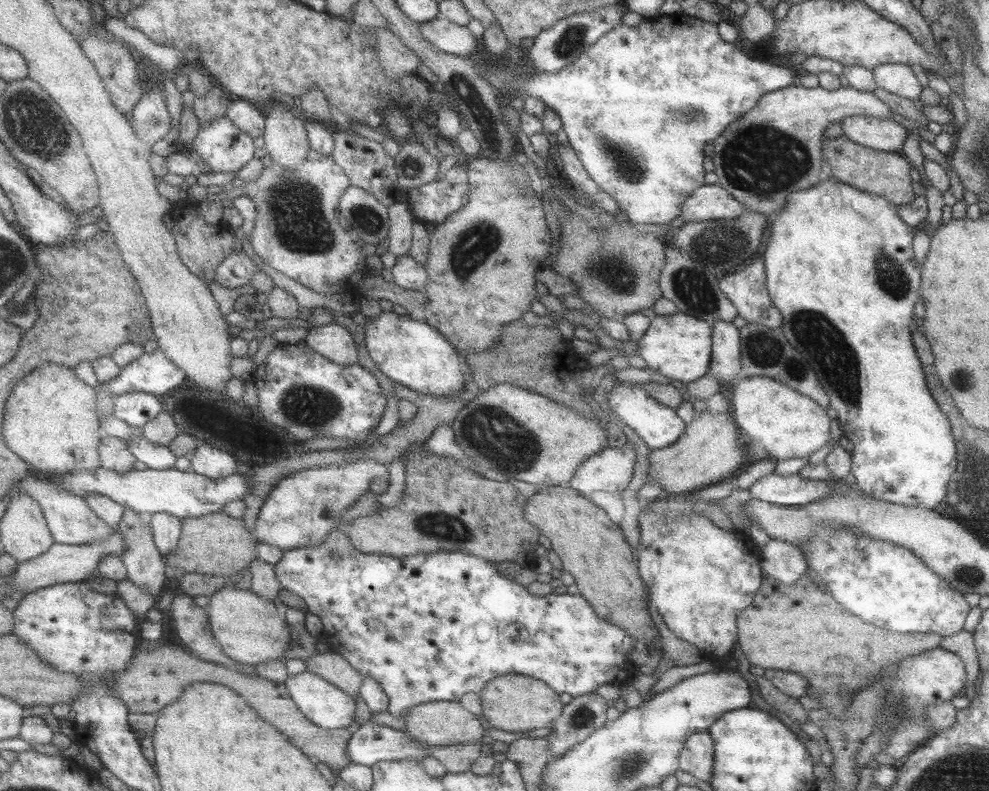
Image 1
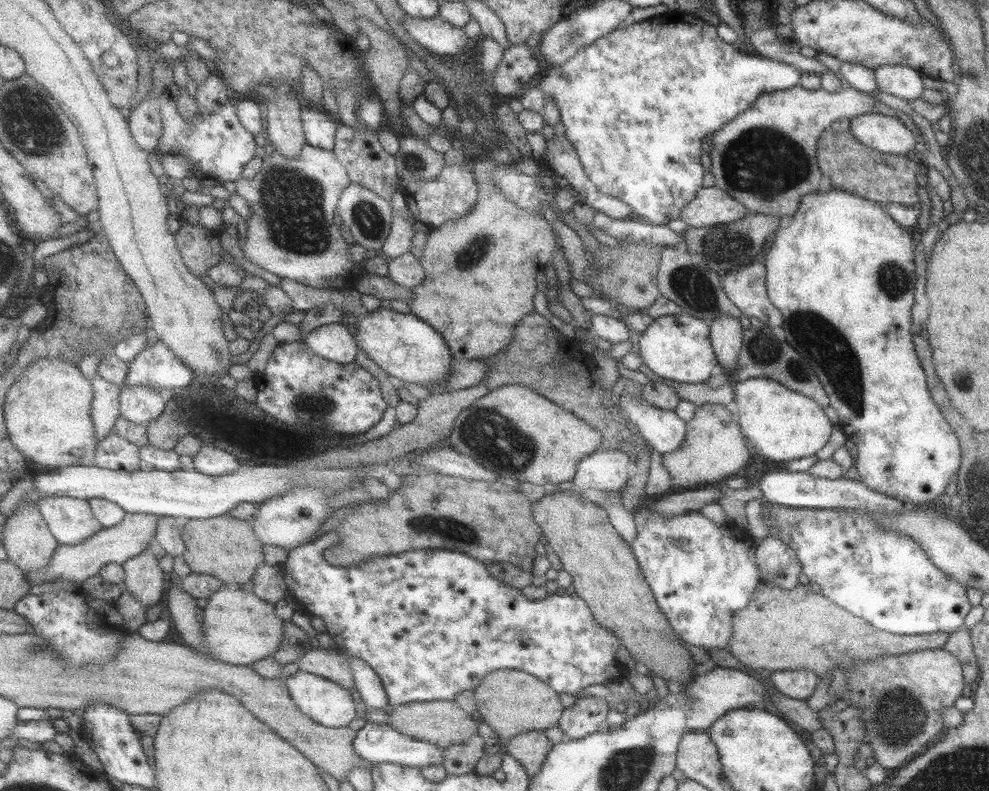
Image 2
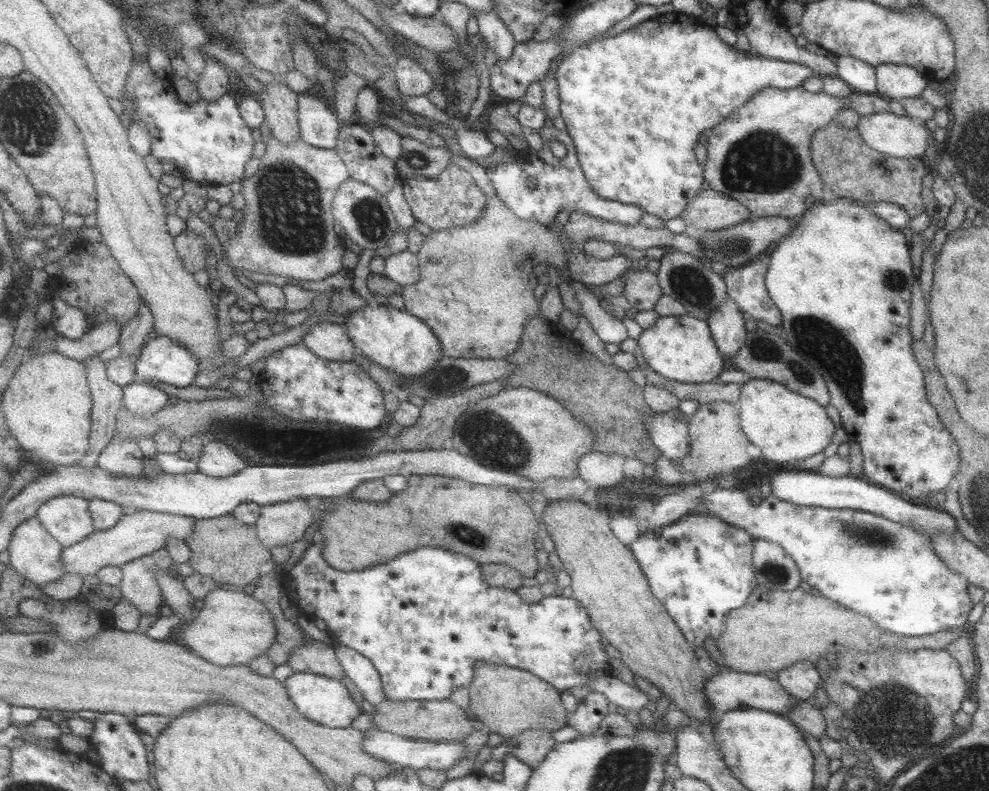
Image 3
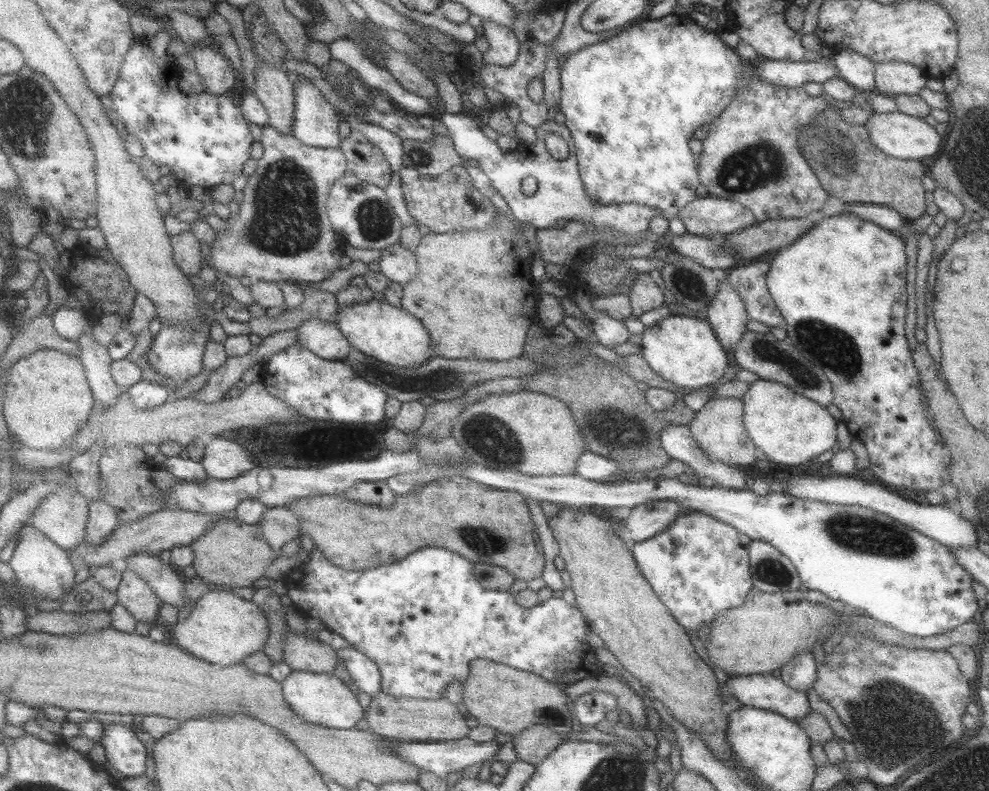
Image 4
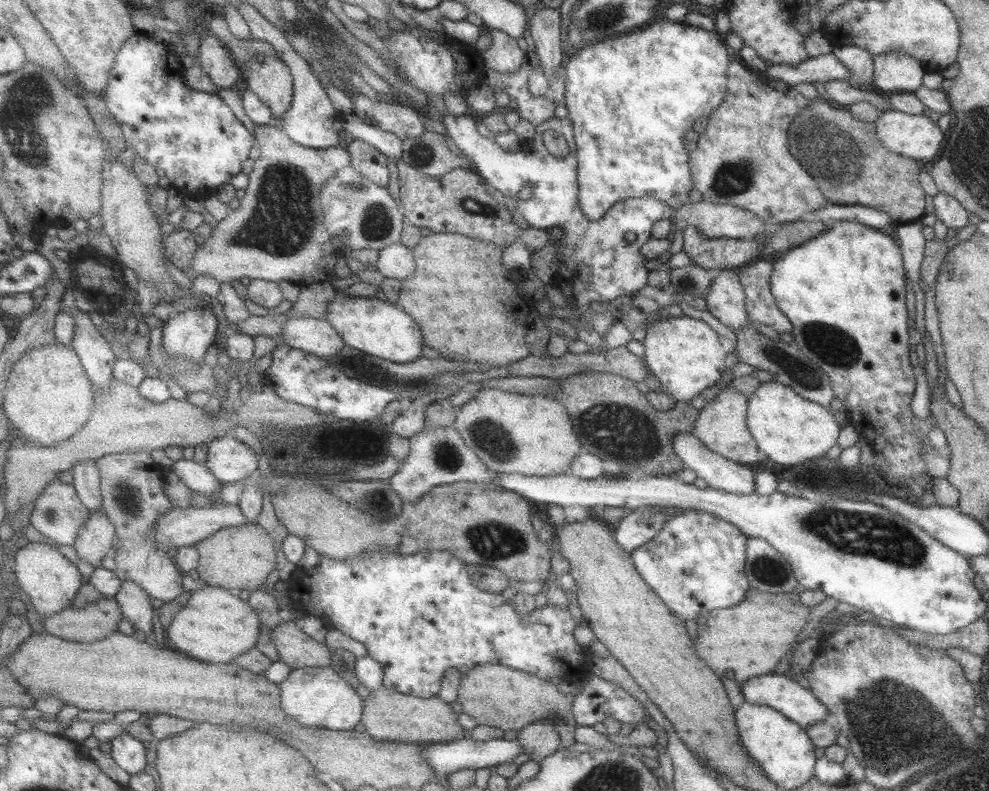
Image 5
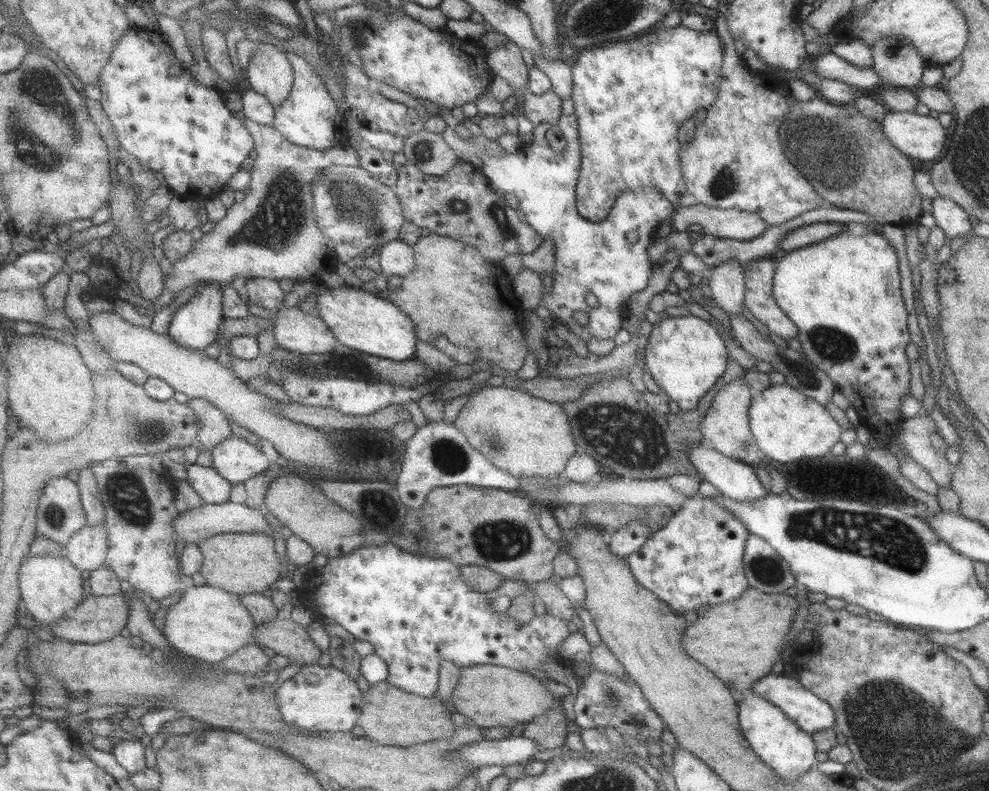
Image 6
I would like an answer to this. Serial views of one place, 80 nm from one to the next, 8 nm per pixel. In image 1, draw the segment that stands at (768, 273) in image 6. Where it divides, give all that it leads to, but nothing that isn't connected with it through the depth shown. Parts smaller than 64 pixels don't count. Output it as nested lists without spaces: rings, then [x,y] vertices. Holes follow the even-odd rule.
[[[753,258],[742,269],[720,277],[718,287],[747,323],[761,324],[770,329],[782,326],[781,314],[773,306],[766,289],[762,260]]]

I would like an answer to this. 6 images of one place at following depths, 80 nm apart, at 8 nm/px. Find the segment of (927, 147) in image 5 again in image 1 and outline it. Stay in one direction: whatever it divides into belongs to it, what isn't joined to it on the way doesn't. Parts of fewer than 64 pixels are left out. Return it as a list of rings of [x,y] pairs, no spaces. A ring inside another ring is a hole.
[[[849,116],[840,122],[842,134],[851,142],[889,152],[901,148],[908,131],[905,122],[895,119]]]

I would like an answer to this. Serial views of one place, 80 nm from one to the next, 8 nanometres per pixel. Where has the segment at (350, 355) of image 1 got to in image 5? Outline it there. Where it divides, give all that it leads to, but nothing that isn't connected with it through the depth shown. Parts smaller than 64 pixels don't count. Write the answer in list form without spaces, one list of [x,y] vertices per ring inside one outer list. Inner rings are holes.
[[[292,316],[285,323],[281,335],[287,345],[322,358],[341,354],[346,345],[328,319],[309,316]]]

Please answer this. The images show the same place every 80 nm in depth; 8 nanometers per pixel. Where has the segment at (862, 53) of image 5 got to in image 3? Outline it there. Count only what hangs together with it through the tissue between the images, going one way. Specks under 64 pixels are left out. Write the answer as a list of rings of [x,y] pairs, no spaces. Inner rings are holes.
[[[845,54],[845,57],[837,57],[835,68],[835,76],[851,87],[853,92],[876,93],[876,78],[873,66]]]

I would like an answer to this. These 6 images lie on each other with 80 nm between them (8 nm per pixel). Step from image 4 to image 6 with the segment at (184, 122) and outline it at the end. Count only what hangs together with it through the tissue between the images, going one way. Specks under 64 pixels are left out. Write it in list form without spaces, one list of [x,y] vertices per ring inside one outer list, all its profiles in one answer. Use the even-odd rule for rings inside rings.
[[[135,26],[130,28],[113,51],[109,65],[103,69],[99,86],[103,91],[102,110],[117,131],[121,147],[137,156],[145,166],[161,172],[176,196],[189,194],[193,200],[199,196],[216,196],[231,176],[242,169],[251,150],[256,148],[252,132],[227,108],[223,92],[197,82],[162,32]]]

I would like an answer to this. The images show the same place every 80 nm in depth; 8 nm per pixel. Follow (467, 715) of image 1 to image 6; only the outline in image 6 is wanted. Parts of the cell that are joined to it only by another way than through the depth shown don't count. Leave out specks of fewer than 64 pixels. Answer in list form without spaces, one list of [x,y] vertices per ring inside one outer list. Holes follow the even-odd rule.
[[[387,681],[366,691],[367,703],[359,720],[365,736],[382,745],[411,746],[432,740],[449,738],[456,729],[451,722],[451,712],[447,711],[437,697],[421,697]]]

